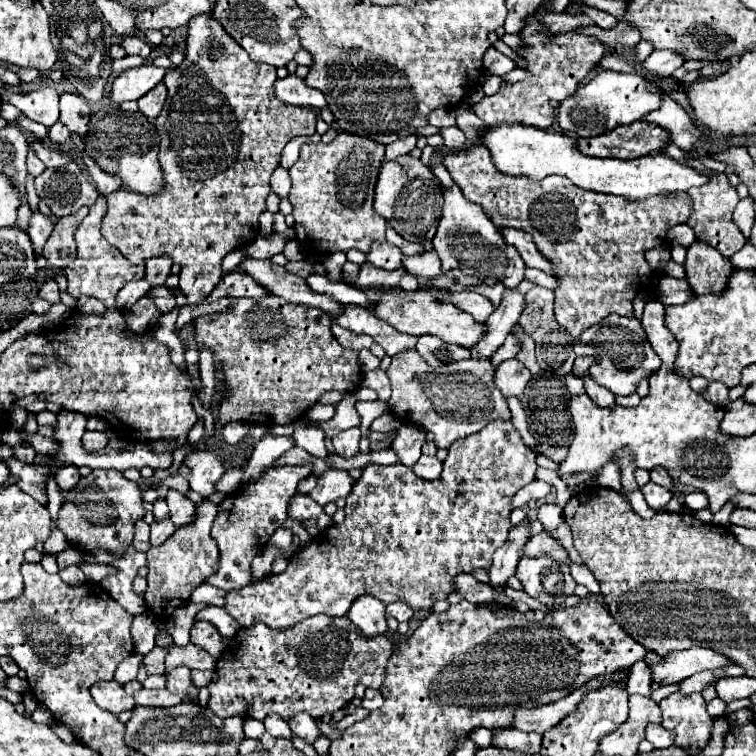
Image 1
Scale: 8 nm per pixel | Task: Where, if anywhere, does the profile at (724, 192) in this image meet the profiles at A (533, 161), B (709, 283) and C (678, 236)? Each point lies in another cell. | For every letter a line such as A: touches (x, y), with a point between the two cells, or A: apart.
A: touches (701, 185)
B: touches (713, 247)
C: touches (692, 230)

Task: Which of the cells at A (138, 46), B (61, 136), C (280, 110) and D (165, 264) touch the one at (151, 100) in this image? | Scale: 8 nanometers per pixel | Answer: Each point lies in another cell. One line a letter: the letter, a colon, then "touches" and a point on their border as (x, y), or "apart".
A: apart
B: apart
C: touches (165, 100)
D: apart

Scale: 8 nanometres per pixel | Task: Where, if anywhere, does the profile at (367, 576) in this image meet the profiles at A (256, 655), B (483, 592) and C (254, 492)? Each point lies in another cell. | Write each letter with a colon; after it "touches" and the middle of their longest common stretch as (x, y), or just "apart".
A: touches (292, 625)
B: touches (458, 576)
C: touches (240, 588)

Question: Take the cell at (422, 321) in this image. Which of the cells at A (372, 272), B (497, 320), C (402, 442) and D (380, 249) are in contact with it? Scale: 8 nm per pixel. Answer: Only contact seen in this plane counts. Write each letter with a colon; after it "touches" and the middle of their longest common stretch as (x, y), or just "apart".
A: touches (389, 288)
B: touches (482, 337)
C: apart
D: apart

